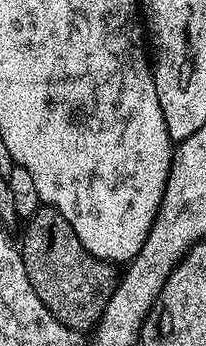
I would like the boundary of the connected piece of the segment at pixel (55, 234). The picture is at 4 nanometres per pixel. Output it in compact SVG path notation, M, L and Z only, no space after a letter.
M40 204L26 225L21 252L29 283L33 283L33 291L37 291L37 299L41 299L41 303L45 303L45 307L49 307L52 315L67 329L94 330L109 303L111 292L115 290L116 266L85 251L73 227L61 214L55 212L52 205Z

